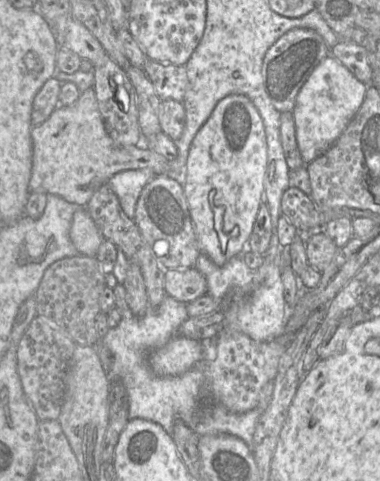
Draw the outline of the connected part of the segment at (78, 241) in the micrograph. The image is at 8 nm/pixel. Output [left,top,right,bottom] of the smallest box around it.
[70,207,105,257]

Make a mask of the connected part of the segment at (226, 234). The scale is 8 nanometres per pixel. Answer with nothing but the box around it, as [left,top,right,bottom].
[181,94,267,266]

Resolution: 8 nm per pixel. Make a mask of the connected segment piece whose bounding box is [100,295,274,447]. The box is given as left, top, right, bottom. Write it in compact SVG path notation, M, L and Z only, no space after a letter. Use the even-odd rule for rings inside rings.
M166 295L158 308L150 308L149 303L147 312L142 318L135 317L131 310L121 312L121 321L117 327L109 329L108 333L100 340L112 355L112 367L108 374L108 380L120 379L123 383L128 397L128 417L129 419L141 418L151 422L158 423L163 429L172 436L173 427L177 420L181 420L198 436L231 434L242 439L249 447L252 445L255 426L260 415L267 408L273 393L274 380L267 382L261 390L258 405L247 412L236 413L229 411L223 405L218 403L207 403L211 399L205 386L204 371L206 364L213 361L217 355L217 336L202 340L203 358L194 367L182 375L176 377L159 377L151 370L147 358L151 351L163 347L174 335L177 334L179 327L189 318L186 304L173 297Z

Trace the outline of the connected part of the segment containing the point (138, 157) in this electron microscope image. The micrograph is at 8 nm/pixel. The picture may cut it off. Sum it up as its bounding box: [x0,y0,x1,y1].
[29,87,170,206]

